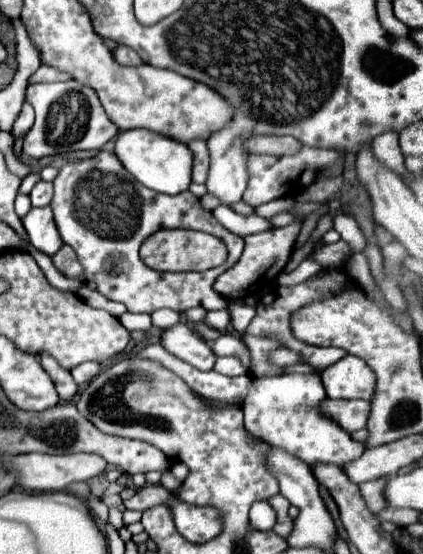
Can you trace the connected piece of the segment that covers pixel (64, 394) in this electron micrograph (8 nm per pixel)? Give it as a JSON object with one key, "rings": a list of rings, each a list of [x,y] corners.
{"rings":[[[40,354],[40,364],[42,364],[42,368],[48,372],[48,376],[52,378],[60,400],[68,402],[68,400],[72,400],[72,398],[78,394],[78,384],[74,382],[72,374],[70,374],[68,370],[62,370],[62,366],[60,366],[52,356]]]}

